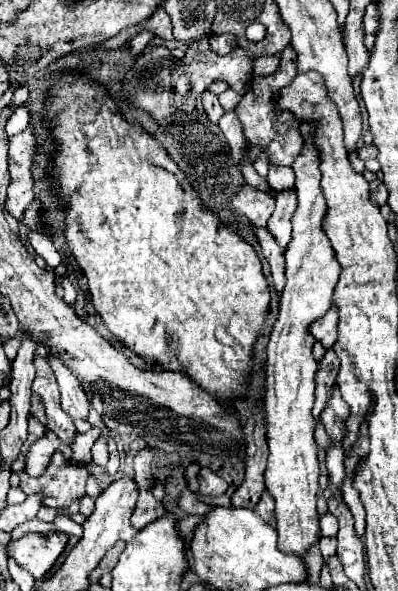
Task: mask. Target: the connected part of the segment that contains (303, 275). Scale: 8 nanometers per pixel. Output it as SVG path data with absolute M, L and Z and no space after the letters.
M303 124L301 134L305 138L305 146L301 154L293 162L295 170L295 190L299 206L293 216L293 238L289 242L289 248L285 250L285 262L287 262L287 286L281 294L279 302L279 316L271 330L269 344L267 344L267 380L265 380L265 414L267 414L267 440L269 440L269 460L265 470L265 486L269 494L275 498L275 514L277 514L277 532L279 532L279 550L293 552L303 556L309 546L317 542L319 536L319 518L315 500L319 494L319 460L317 460L317 444L315 444L315 420L311 416L311 408L315 402L315 374L319 370L317 360L313 356L313 336L309 334L311 322L321 318L331 308L333 290L337 284L337 278L341 274L341 268L337 266L337 260L333 258L333 248L329 246L329 240L325 238L325 232L321 230L321 218L325 216L325 198L321 194L321 172L317 162L317 150L313 148L313 124Z

